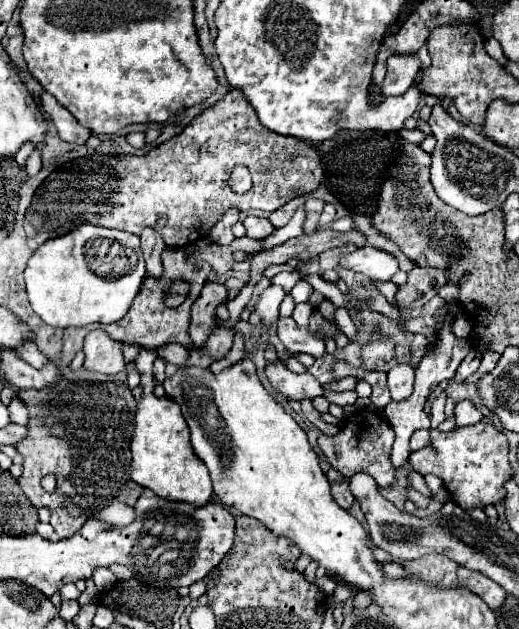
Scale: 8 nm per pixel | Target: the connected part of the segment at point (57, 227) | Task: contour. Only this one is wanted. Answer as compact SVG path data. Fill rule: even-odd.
M230 89L224 99L220 99L216 105L194 117L180 135L158 145L144 157L108 157L96 153L92 157L76 159L56 167L56 171L50 173L34 193L34 201L26 209L24 229L28 235L28 247L32 251L48 239L60 237L84 223L122 229L134 235L140 235L142 229L152 227L162 235L166 245L186 247L200 237L208 237L210 227L224 215L226 209L236 205L242 211L262 209L272 213L286 205L290 199L312 193L320 185L322 177L324 173L316 147L310 147L294 137L278 137L278 133L262 127L242 91ZM236 163L246 165L254 179L252 189L244 195L234 193L228 185L228 177Z

